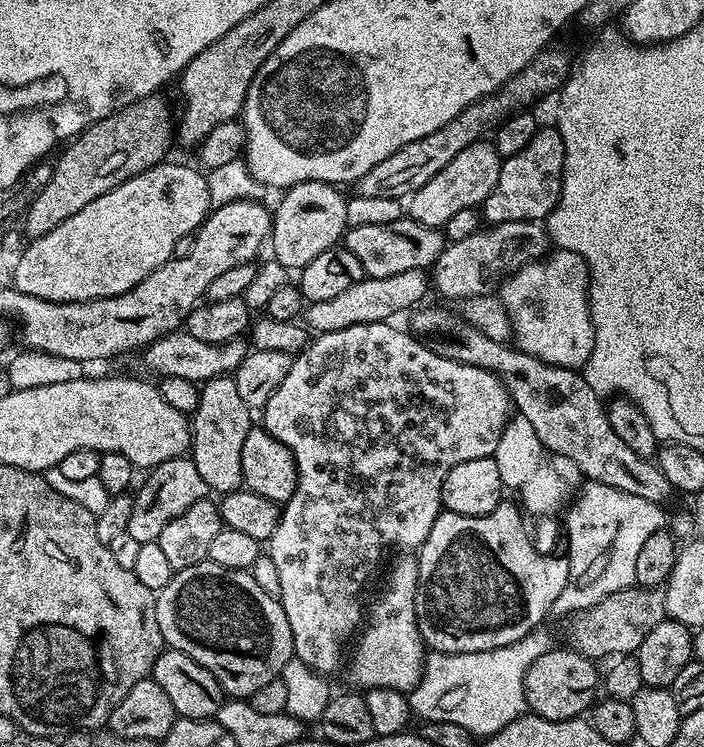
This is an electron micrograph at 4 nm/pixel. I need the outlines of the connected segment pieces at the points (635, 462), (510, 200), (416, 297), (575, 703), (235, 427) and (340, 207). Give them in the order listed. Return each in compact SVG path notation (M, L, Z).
M417 307L411 313L411 316L413 315L411 331L427 343L431 352L436 352L439 356L496 373L506 386L508 393L512 395L515 411L530 421L530 426L534 426L534 434L538 434L538 438L544 443L549 453L557 452L558 455L565 456L584 475L593 480L589 480L593 485L605 484L608 487L605 489L625 492L628 496L637 496L653 506L661 506L660 504L666 503L671 496L674 496L674 489L670 486L670 481L666 479L666 474L662 474L659 464L634 454L634 450L630 450L630 446L626 446L626 442L622 442L622 438L614 434L613 428L610 427L605 401L594 390L590 390L590 382L586 382L586 378L577 369L547 364L530 354L521 352L511 343L494 342L486 338L482 330L466 322L466 318L461 316L459 311L452 309L451 312L448 308L428 307Z
M537 127L534 138L530 138L523 150L518 150L518 154L513 156L503 157L498 182L494 182L494 190L490 190L482 205L483 219L489 225L519 220L547 221L562 194L565 154L566 146L562 142L559 127Z
M423 268L405 270L402 274L390 274L390 278L369 276L354 282L354 286L348 287L347 290L341 290L336 297L326 298L326 302L308 304L306 317L308 316L309 325L307 324L307 327L313 333L319 334L342 330L346 326L355 324L383 324L391 321L391 316L396 316L399 312L407 313L423 305L424 295L427 292L430 292L430 276Z
M571 646L563 647L551 647L546 654L538 657L528 667L524 679L524 703L527 711L533 716L541 716L550 722L562 722L563 720L574 720L583 717L597 703L596 687L599 684L601 687L602 684L601 673L600 676L596 673L597 665L589 656L583 656L582 653L576 652Z
M231 375L215 376L199 385L198 406L190 413L192 446L190 459L198 466L202 482L206 482L209 493L223 494L241 491L242 445L246 443L246 434L254 427L253 409L242 402L238 395L238 386Z
M307 180L301 184L295 184L294 187L287 189L280 200L280 205L274 208L272 217L272 235L270 237L270 248L272 244L271 255L282 266L290 270L299 270L305 268L318 254L326 250L337 247L344 239L344 233L348 228L346 222L346 206L348 200L343 196L341 189L334 184L318 182L317 180Z

